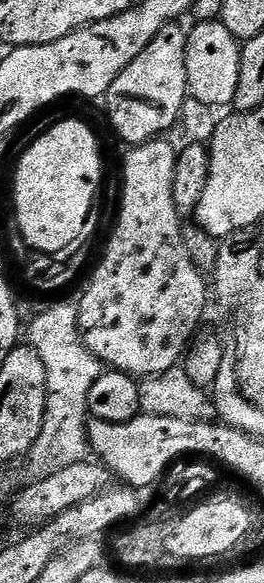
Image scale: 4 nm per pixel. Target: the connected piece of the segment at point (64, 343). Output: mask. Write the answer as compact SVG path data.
M73 302L58 303L38 314L29 329L27 326L26 337L32 349L41 356L47 373L46 415L27 462L29 478L39 479L58 472L62 467L89 460L88 400L90 389L104 372L104 365L84 345L80 336L79 306Z

